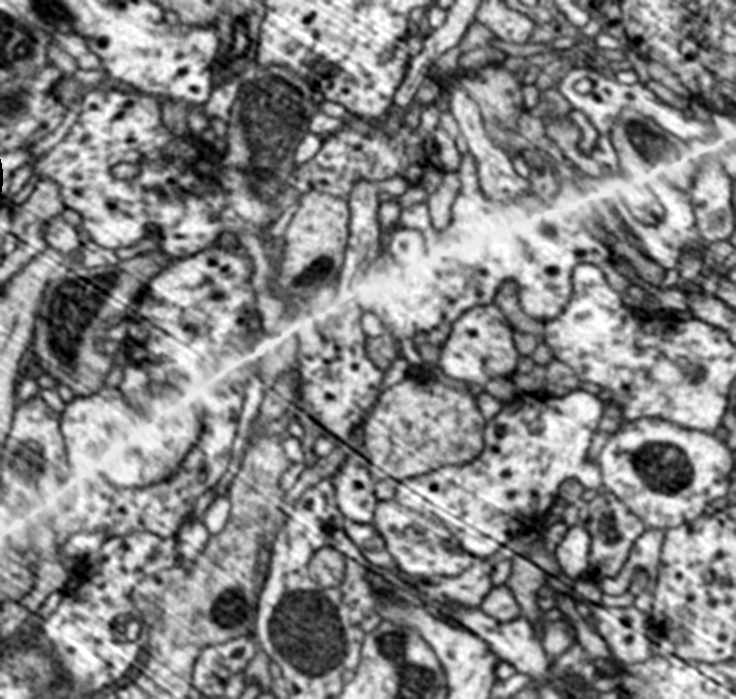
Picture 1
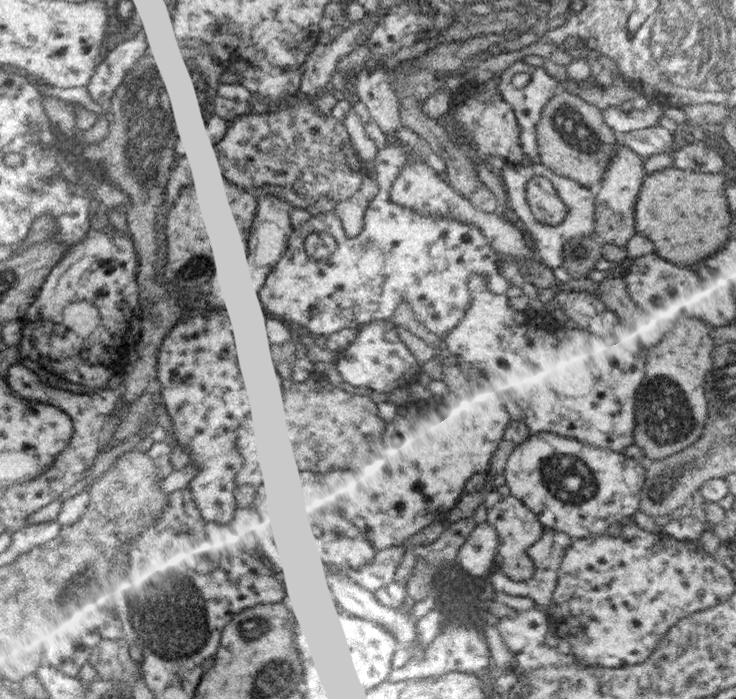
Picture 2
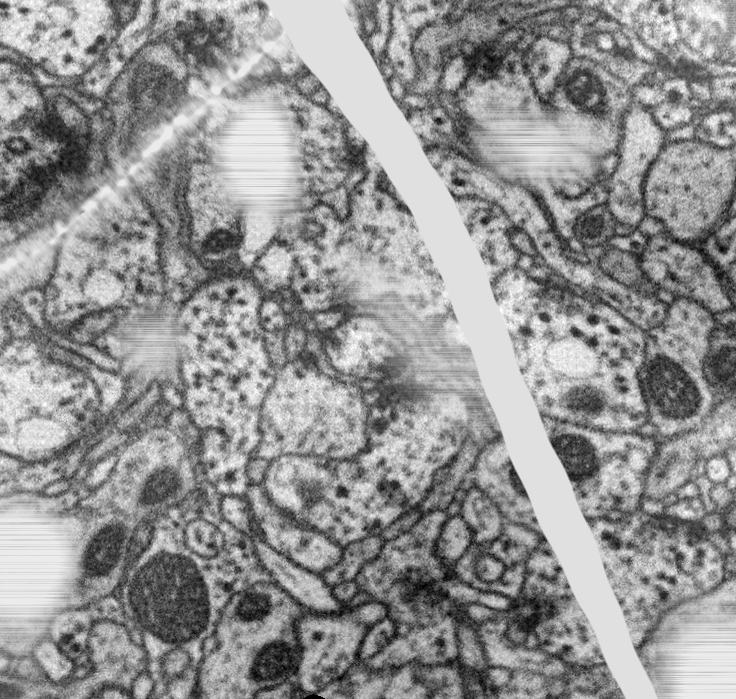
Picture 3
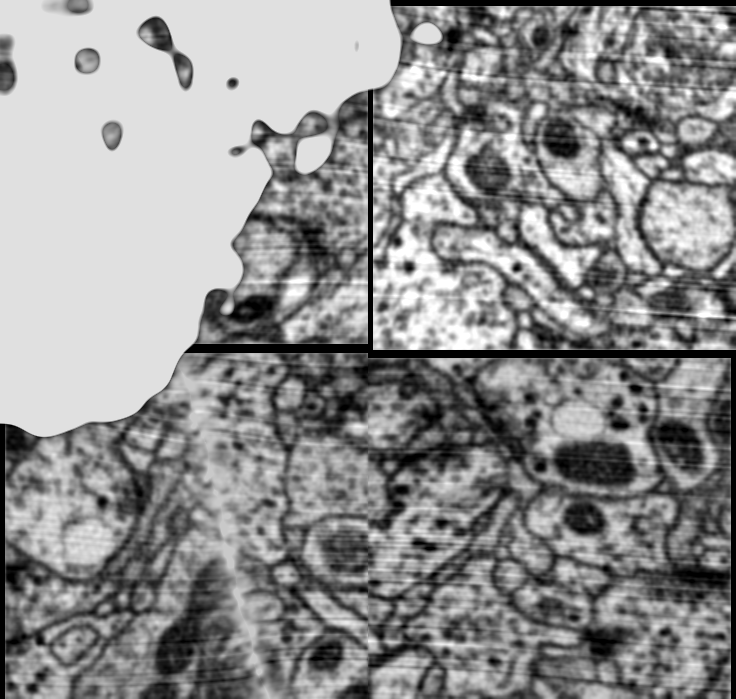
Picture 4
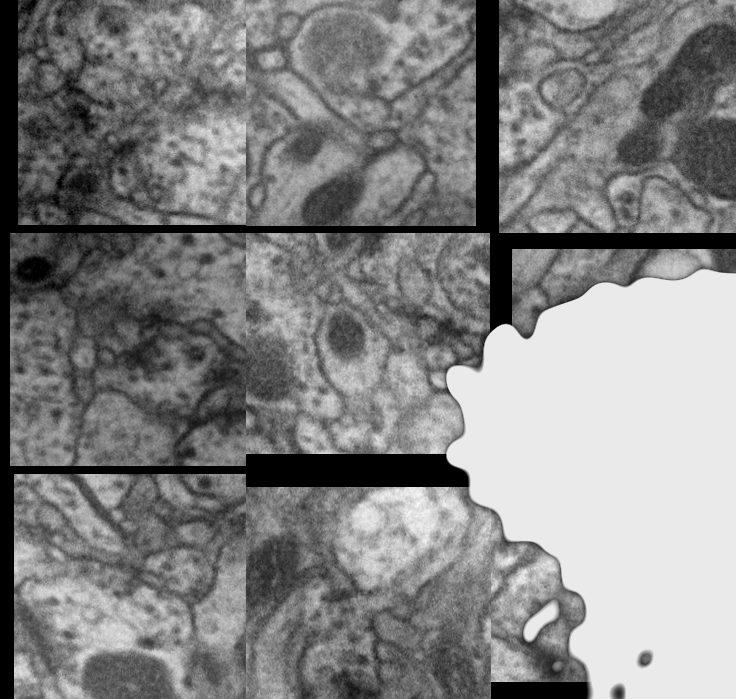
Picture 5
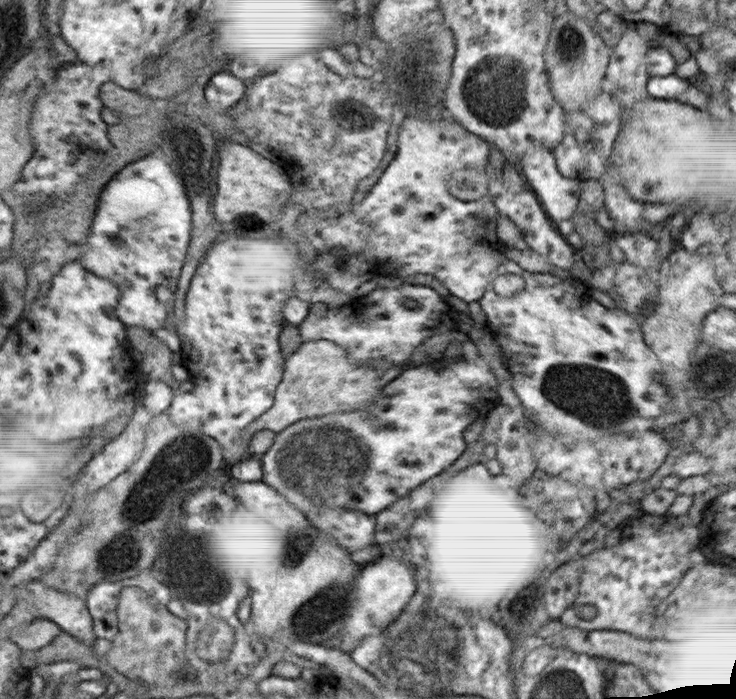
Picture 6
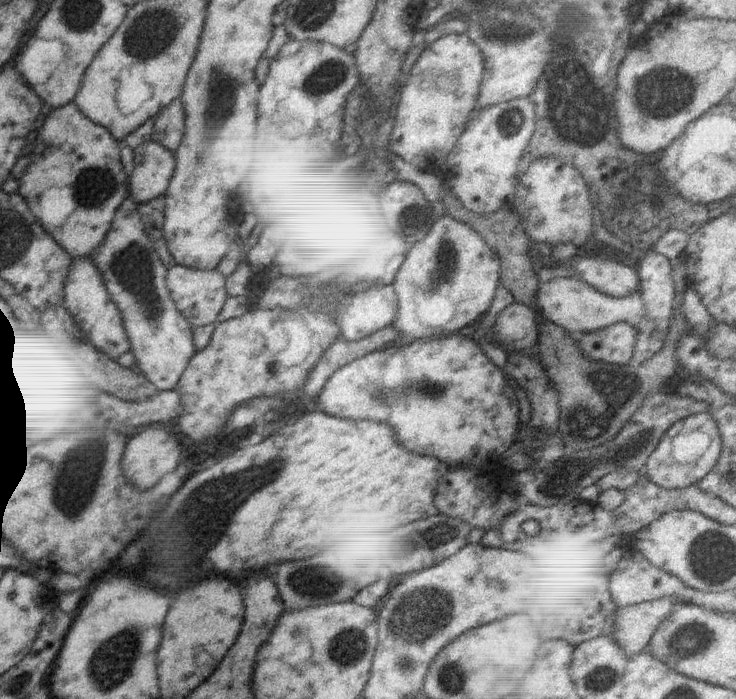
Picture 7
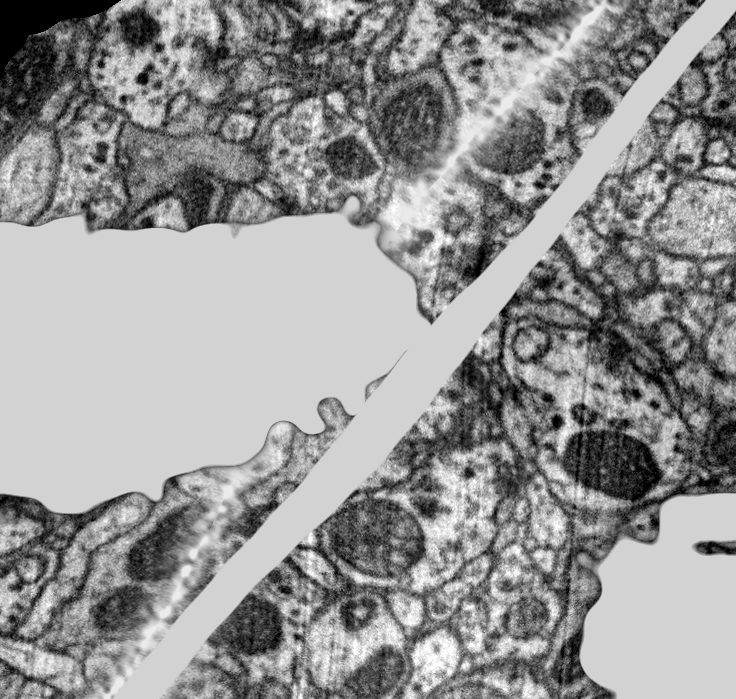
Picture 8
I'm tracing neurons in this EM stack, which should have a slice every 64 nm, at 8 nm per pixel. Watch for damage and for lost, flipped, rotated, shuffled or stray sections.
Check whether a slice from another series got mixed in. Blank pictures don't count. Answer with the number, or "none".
7

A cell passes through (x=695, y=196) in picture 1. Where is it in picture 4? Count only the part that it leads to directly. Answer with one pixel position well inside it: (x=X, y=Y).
(x=626, y=183)

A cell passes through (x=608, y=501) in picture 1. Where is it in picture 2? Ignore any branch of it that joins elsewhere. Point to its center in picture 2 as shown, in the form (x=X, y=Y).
(x=518, y=529)

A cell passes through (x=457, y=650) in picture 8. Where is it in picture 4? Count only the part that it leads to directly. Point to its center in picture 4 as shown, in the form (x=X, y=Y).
(x=394, y=687)

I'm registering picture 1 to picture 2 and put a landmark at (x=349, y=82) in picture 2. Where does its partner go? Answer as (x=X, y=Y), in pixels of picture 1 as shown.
(x=435, y=88)

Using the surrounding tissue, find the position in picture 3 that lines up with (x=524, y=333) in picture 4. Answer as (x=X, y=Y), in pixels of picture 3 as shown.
(x=519, y=273)

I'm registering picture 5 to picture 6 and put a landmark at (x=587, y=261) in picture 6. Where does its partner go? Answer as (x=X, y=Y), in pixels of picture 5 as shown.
(x=139, y=545)

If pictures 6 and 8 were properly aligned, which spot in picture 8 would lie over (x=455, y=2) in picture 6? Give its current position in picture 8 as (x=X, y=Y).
(x=459, y=61)

